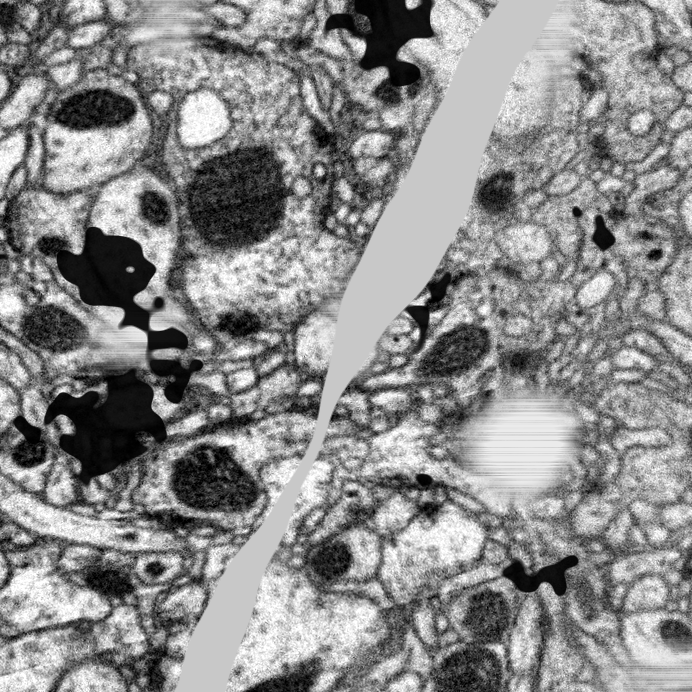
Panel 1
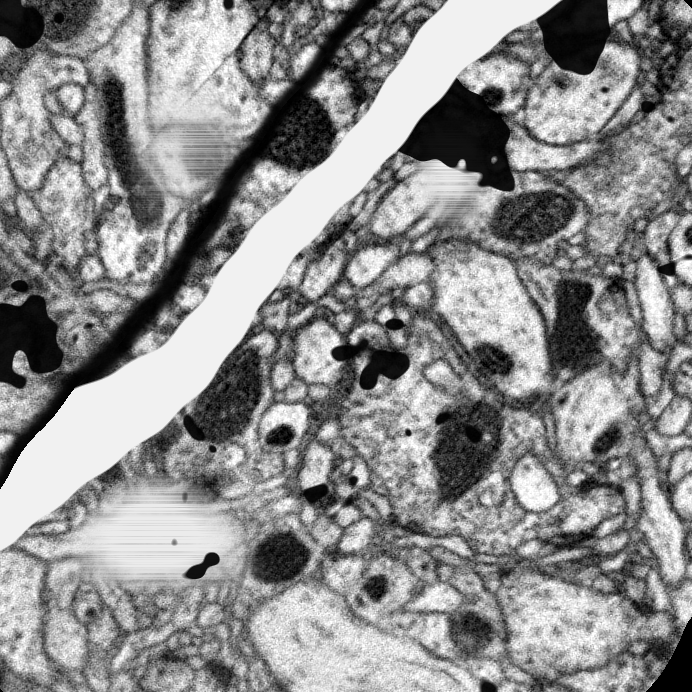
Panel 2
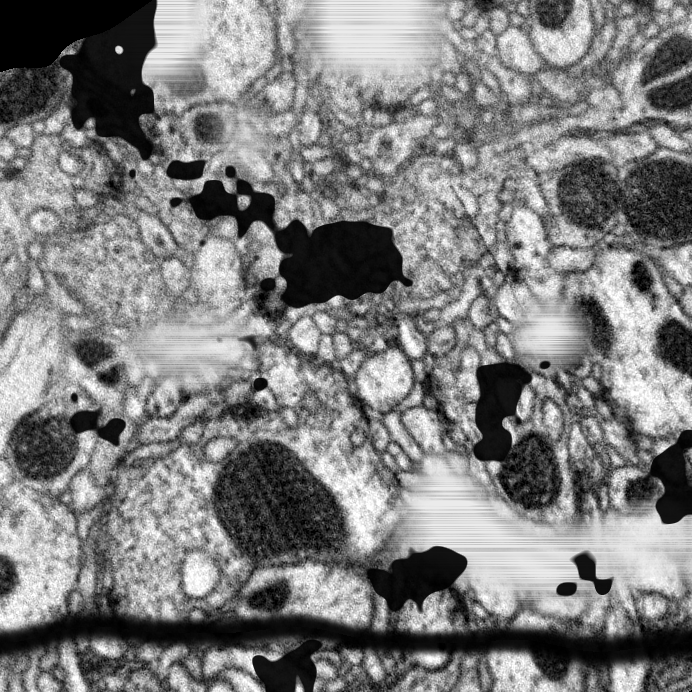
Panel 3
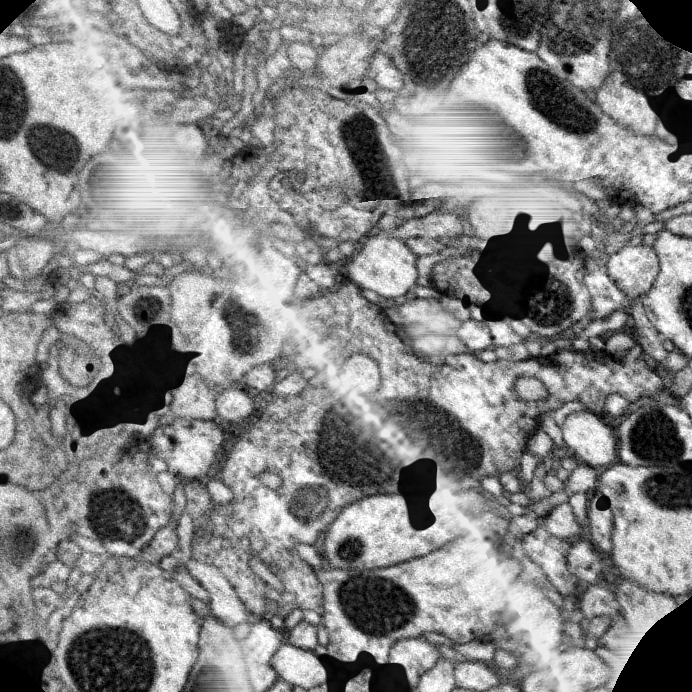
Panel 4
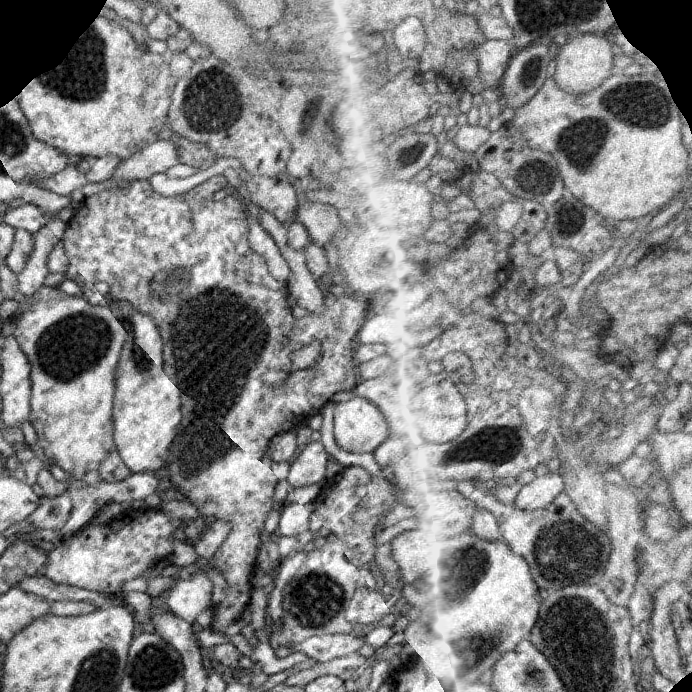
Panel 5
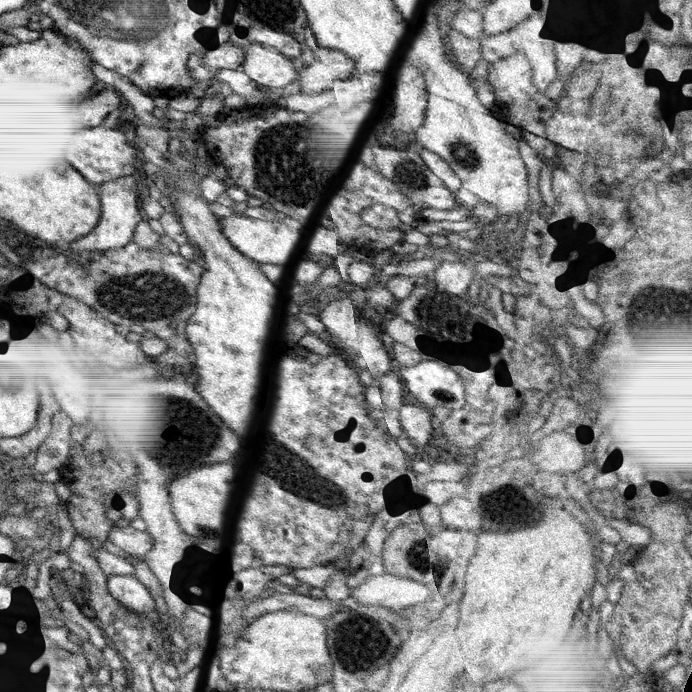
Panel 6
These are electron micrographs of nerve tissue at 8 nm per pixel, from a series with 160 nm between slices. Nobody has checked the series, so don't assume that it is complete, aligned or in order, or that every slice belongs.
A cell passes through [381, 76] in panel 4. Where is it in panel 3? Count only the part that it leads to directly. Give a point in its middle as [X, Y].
[527, 238]

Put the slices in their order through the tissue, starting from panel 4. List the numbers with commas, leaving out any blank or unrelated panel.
4, 5, 3, 1, 2, 6

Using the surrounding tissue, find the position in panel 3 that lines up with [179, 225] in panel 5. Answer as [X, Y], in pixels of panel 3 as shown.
[155, 516]

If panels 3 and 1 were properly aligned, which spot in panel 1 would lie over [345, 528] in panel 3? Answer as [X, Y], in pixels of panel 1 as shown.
[194, 275]

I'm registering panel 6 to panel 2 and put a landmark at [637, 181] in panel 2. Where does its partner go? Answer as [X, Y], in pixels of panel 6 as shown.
[29, 301]

